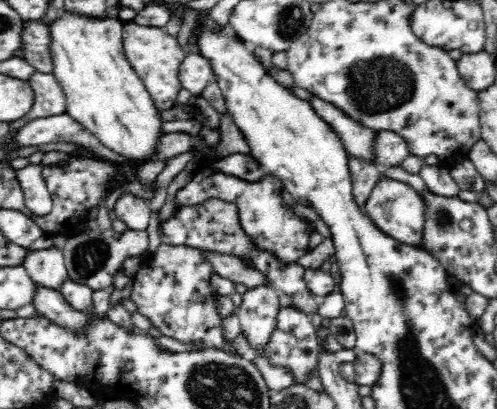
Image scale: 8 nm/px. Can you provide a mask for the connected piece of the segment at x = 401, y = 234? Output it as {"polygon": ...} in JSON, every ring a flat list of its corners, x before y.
{"polygon":[[382,177,381,181,373,188,371,195,369,195,364,211,385,235,396,239,399,244,404,243,423,249,427,202,425,202,423,194,420,194,409,183]]}

